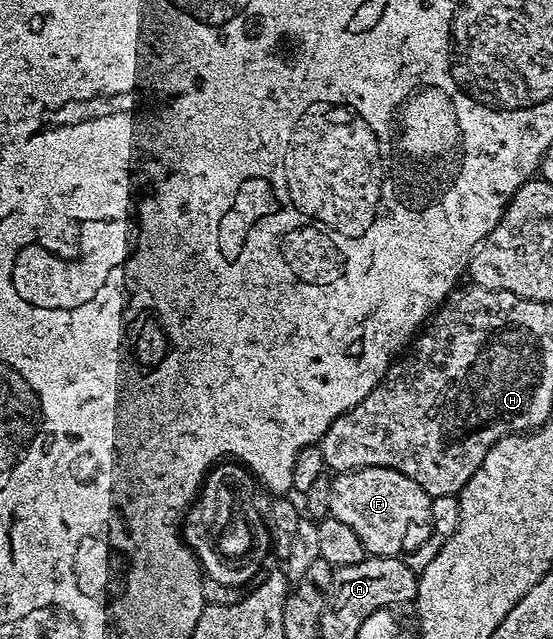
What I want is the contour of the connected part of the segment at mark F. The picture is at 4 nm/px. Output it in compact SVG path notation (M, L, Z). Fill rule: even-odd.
M369 466L341 472L332 475L331 488L330 516L337 518L337 522L345 522L361 538L368 556L399 556L404 551L407 531L422 520L424 523L431 514L431 495L421 490L413 478L405 478L401 470Z

